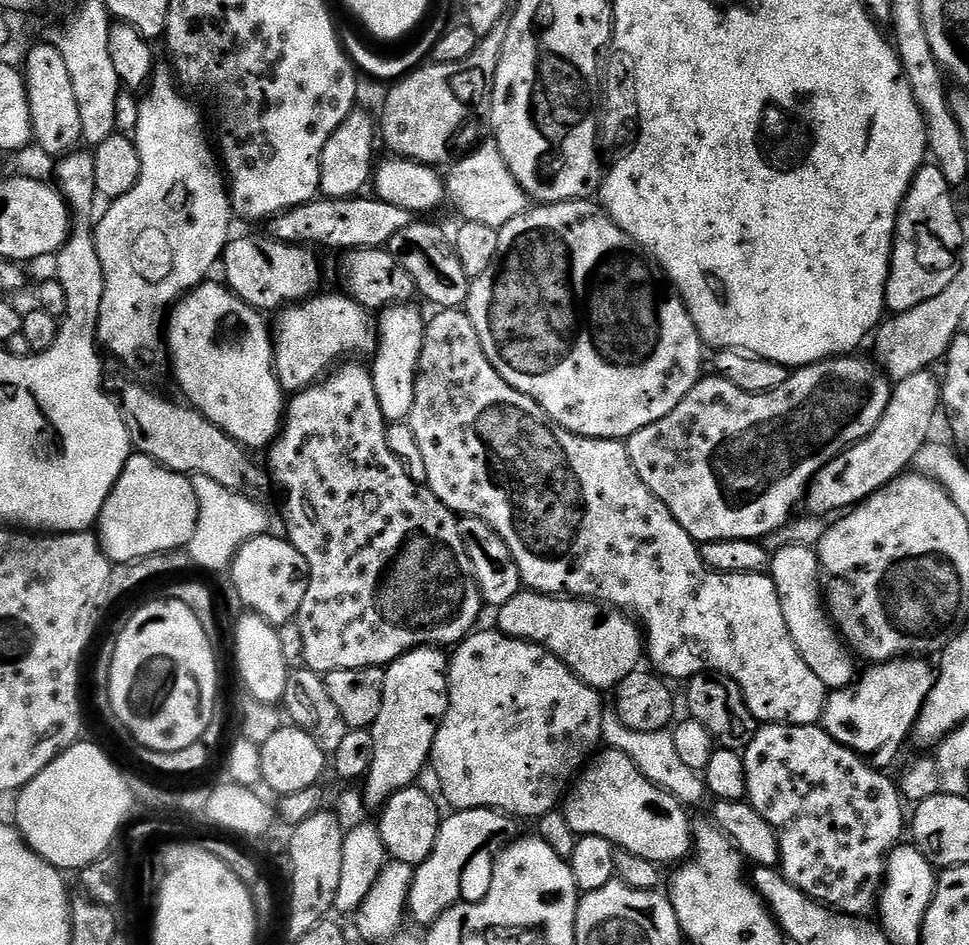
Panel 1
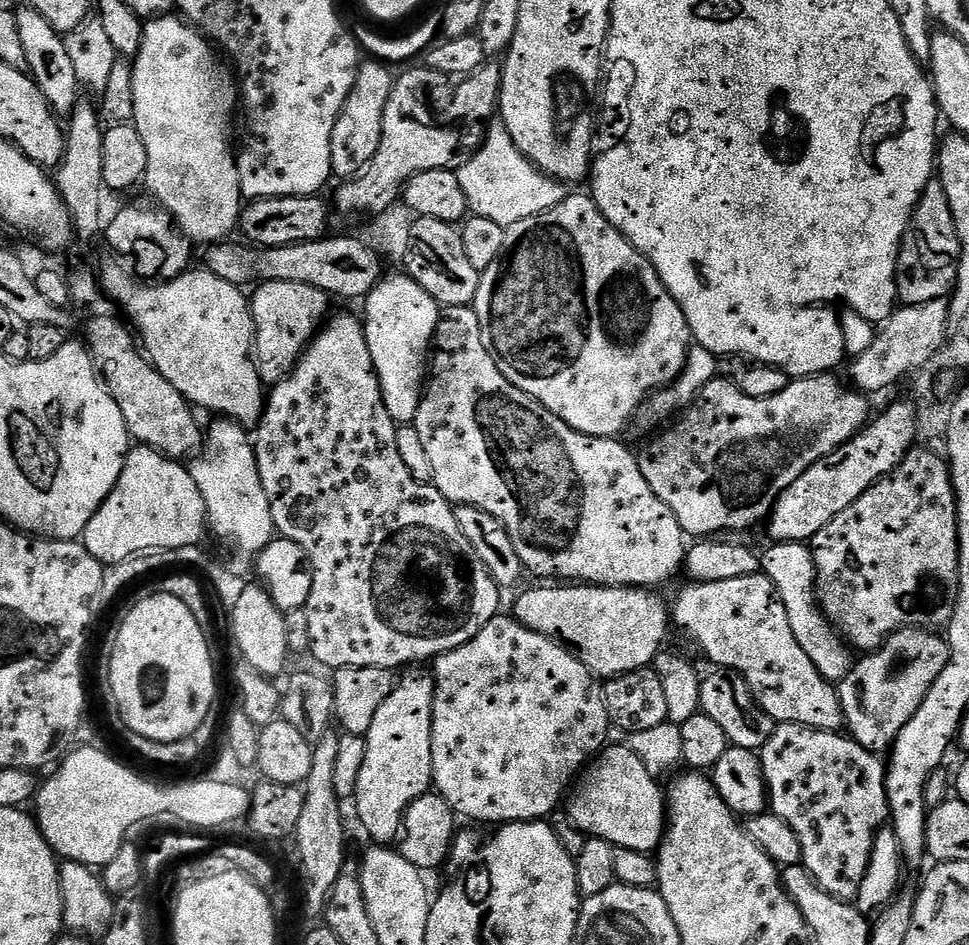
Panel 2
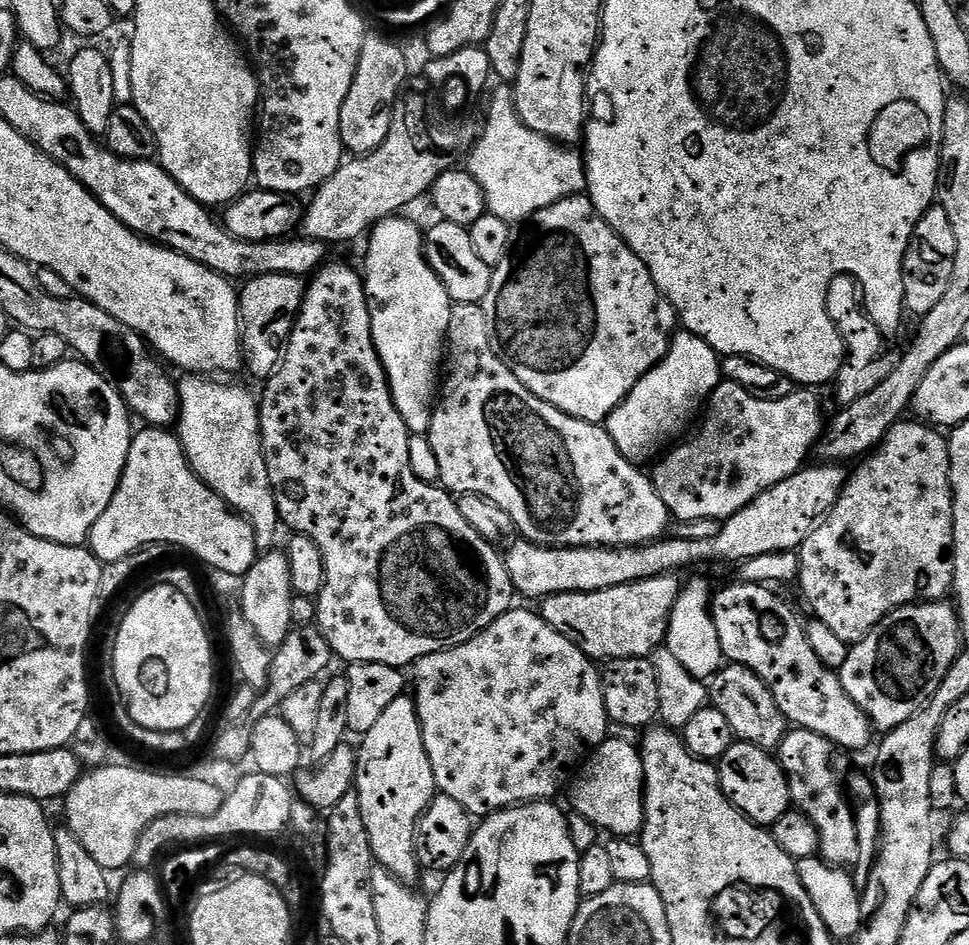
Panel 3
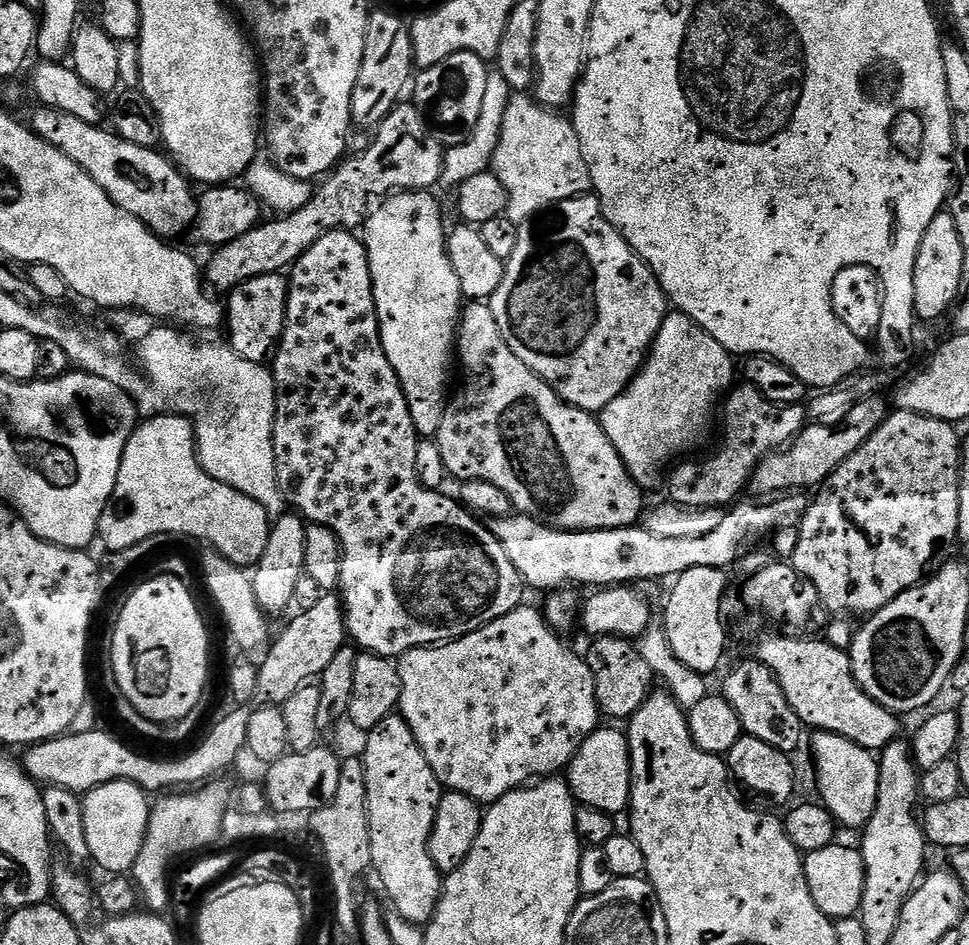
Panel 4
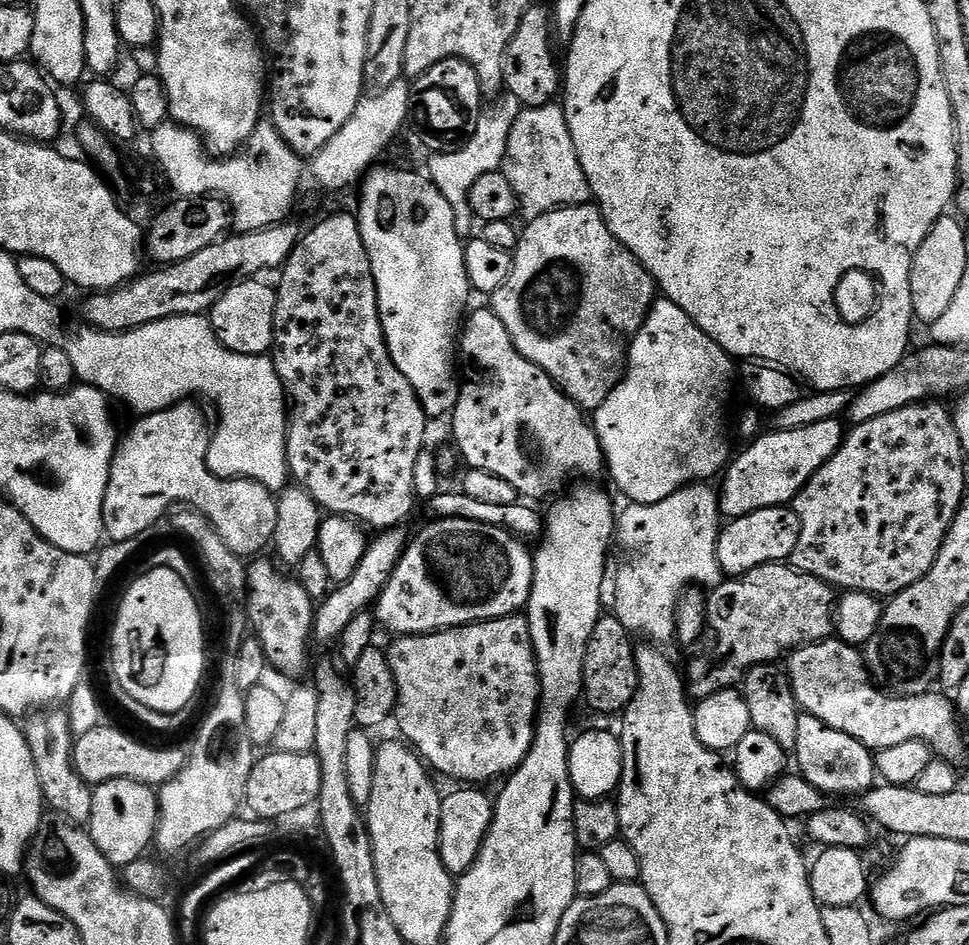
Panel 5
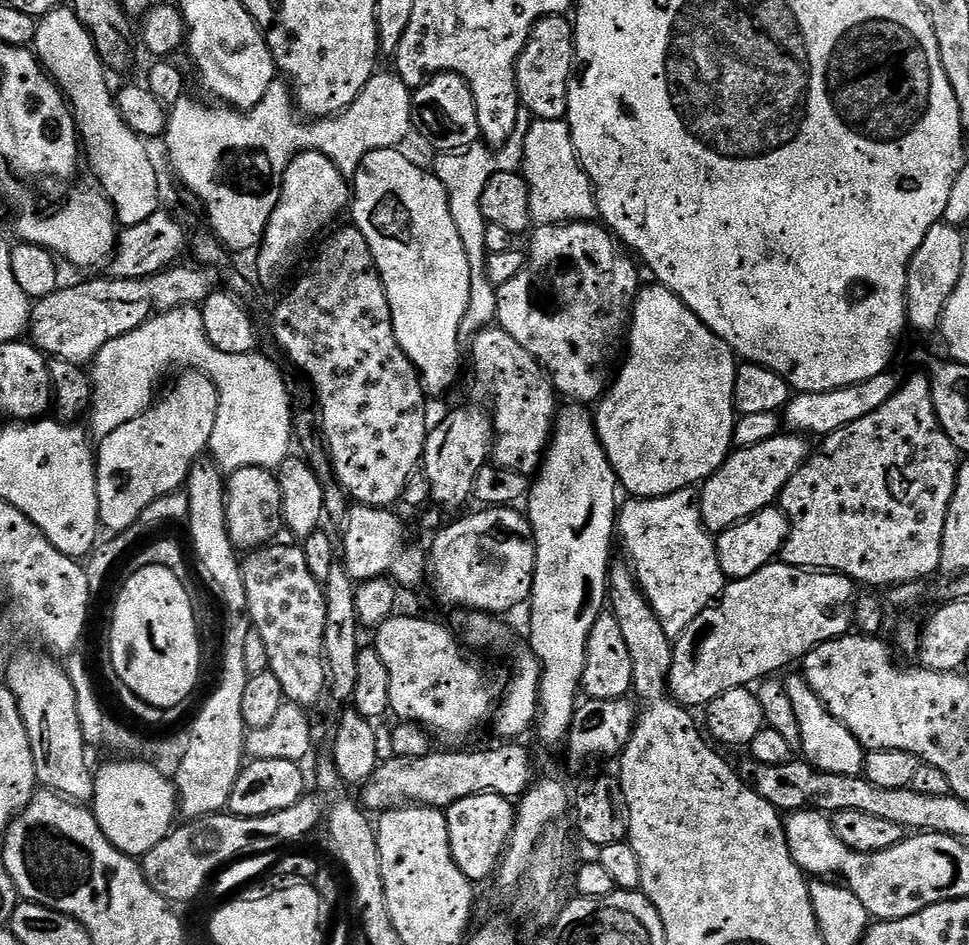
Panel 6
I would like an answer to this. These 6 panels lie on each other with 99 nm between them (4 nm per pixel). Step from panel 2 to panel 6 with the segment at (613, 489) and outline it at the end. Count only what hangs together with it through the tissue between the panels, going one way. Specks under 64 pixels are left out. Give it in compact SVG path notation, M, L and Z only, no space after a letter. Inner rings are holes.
M489 326L471 337L472 372L476 375L476 384L492 399L490 415L494 421L494 460L501 468L509 468L531 477L539 469L554 431L558 415L558 393L554 380L539 360L526 351L510 334L499 326Z

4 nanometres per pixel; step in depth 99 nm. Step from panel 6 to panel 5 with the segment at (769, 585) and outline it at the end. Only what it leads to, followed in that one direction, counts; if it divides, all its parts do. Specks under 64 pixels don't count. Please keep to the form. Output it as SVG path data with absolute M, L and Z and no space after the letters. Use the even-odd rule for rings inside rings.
M787 563L762 565L744 576L725 579L723 584L711 589L706 600L706 628L716 641L709 652L696 656L686 668L686 691L693 701L704 700L718 690L737 687L744 675L754 666L771 664L804 647L827 640L834 632L833 585L805 572L797 572Z

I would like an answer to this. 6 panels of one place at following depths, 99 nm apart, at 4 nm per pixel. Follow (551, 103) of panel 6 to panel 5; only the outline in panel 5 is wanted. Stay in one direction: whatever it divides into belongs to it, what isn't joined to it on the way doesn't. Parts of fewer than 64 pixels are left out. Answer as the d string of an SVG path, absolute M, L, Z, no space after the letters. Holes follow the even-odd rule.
M533 6L522 14L522 22L510 42L504 55L504 83L503 87L524 108L537 108L553 103L562 92L562 68L556 65L556 56L552 53L554 41L554 25L546 7Z

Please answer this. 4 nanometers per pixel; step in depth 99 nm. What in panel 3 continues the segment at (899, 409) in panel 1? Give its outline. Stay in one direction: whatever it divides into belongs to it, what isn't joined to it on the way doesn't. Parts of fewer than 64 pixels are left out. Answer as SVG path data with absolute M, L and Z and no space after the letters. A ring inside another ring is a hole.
M819 463L801 468L790 478L778 482L778 486L770 486L770 490L758 494L750 506L723 521L716 536L661 538L652 544L639 544L633 548L544 548L529 540L517 539L507 545L508 552L504 556L510 582L519 595L521 592L540 602L546 596L610 590L614 586L633 584L655 576L676 574L681 571L679 568L704 564L707 560L743 562L762 554L796 552L838 502L849 478L849 473L843 472L839 463Z

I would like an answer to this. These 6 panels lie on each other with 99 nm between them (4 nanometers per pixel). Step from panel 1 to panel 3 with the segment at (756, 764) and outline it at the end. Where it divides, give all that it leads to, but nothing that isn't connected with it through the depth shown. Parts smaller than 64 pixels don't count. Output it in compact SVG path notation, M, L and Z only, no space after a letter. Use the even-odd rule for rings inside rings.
M793 727L784 735L778 749L778 759L790 786L792 808L806 814L820 831L819 855L827 864L847 869L858 862L858 830L856 813L845 789L842 776L836 773L834 745L822 734L814 734L805 728Z

